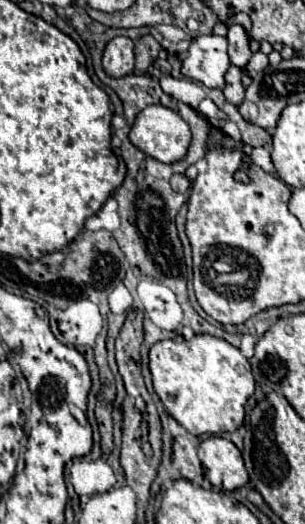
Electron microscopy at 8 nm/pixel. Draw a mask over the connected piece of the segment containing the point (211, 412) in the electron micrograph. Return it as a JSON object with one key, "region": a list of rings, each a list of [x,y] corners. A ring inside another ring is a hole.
{"region":[[[197,334],[191,340],[161,340],[149,352],[153,386],[165,410],[191,434],[215,436],[235,432],[245,420],[245,404],[255,394],[255,380],[249,360],[239,348],[211,334]]]}

